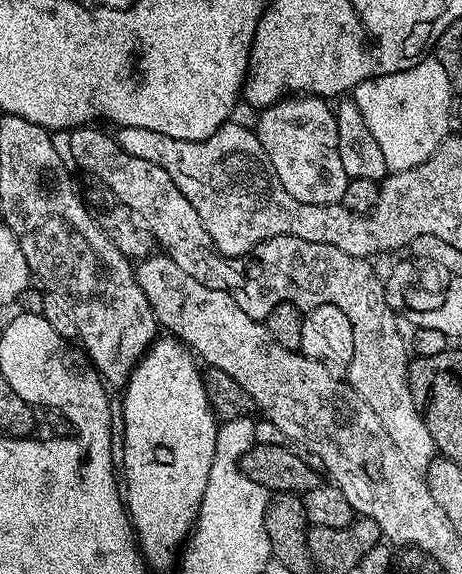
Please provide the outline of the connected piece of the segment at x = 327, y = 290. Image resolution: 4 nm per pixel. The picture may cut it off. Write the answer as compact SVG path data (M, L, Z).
M82 126L72 129L71 149L75 157L77 168L86 168L97 180L102 180L115 195L122 205L130 209L133 215L150 233L152 239L159 245L160 251L179 266L186 274L191 274L195 282L203 282L203 286L211 286L215 290L223 290L239 302L243 314L251 314L253 320L262 322L271 314L275 306L283 302L291 302L296 308L308 310L315 306L330 304L339 306L343 314L347 314L351 322L351 334L355 334L355 354L349 367L347 382L375 410L379 422L383 422L383 430L387 430L387 438L395 442L399 454L416 472L424 473L429 463L435 458L435 449L431 430L427 430L425 418L420 408L413 401L411 386L409 385L409 361L411 359L410 349L407 347L407 340L401 337L402 325L396 312L391 310L385 293L385 281L372 268L370 261L364 256L352 256L343 250L335 250L335 246L323 246L323 242L307 242L307 238L295 238L294 236L276 236L265 240L259 246L255 246L245 256L225 256L213 245L211 234L199 222L192 213L193 204L183 198L183 190L171 182L171 174L163 170L163 166L155 166L155 162L147 162L147 158L131 158L118 146L116 139L104 132L101 126Z

